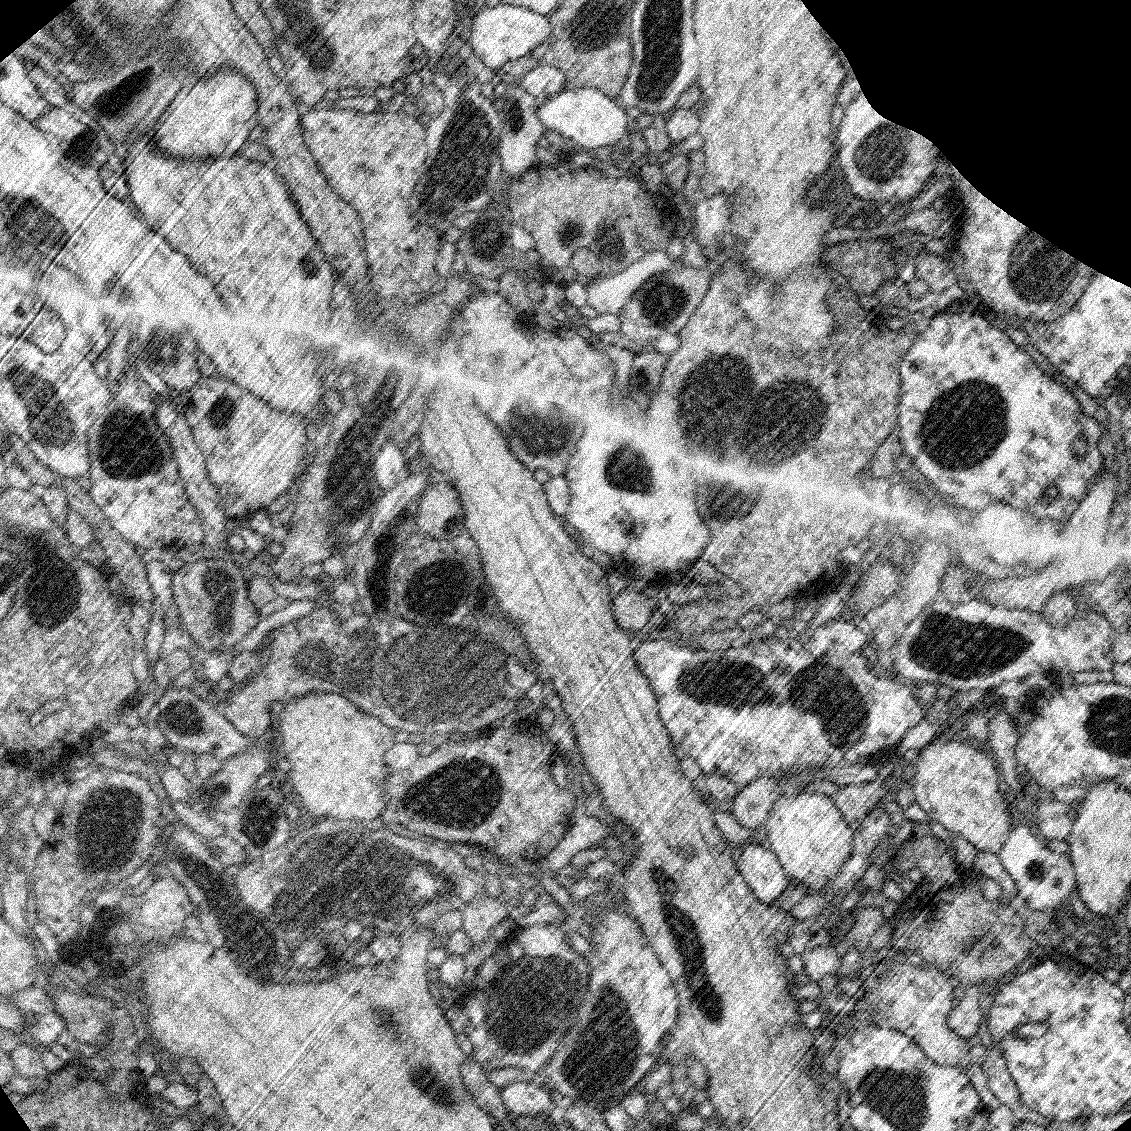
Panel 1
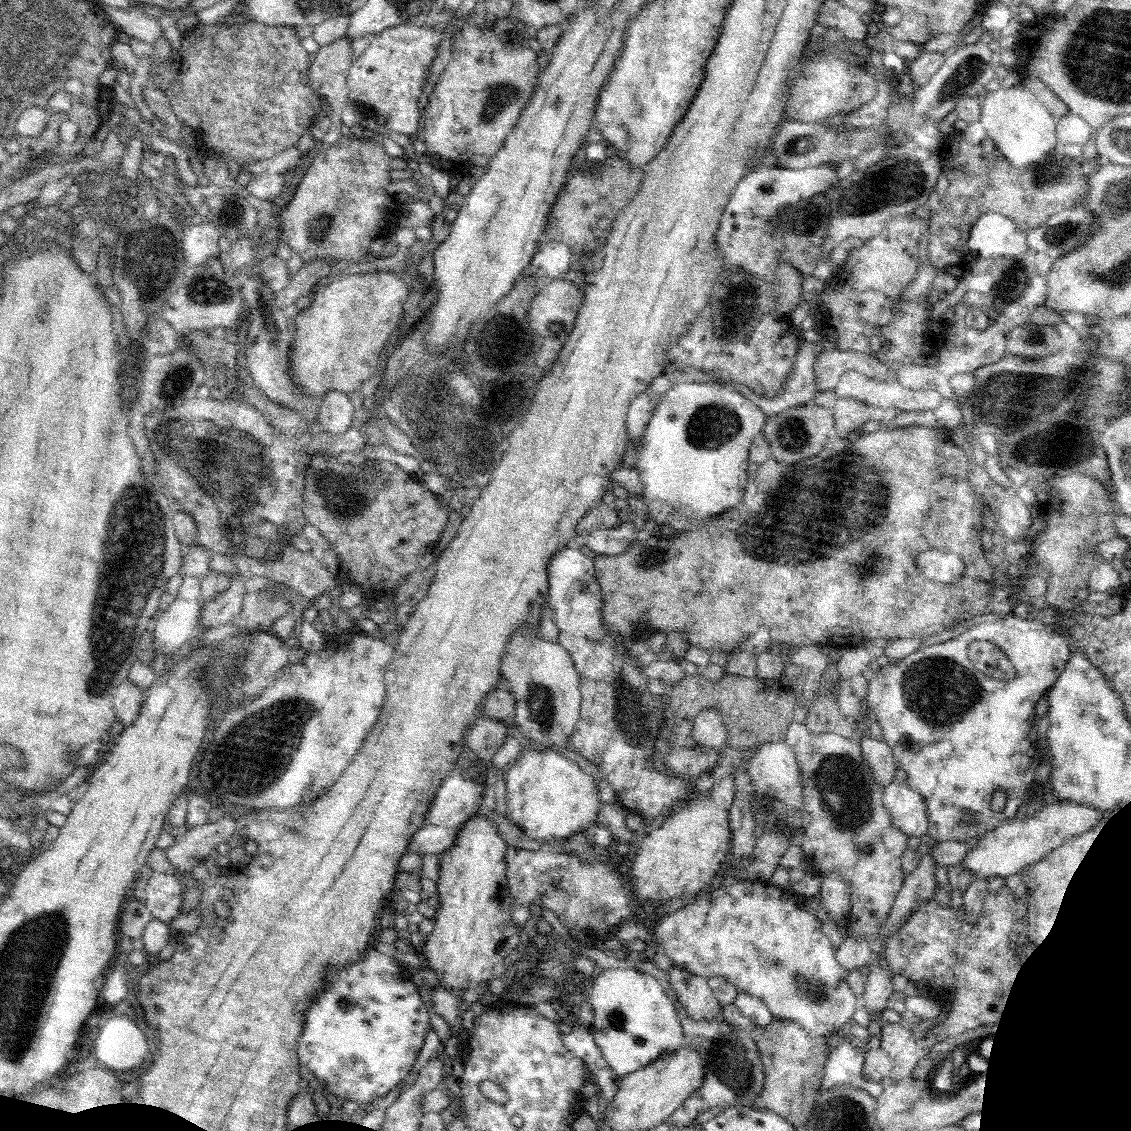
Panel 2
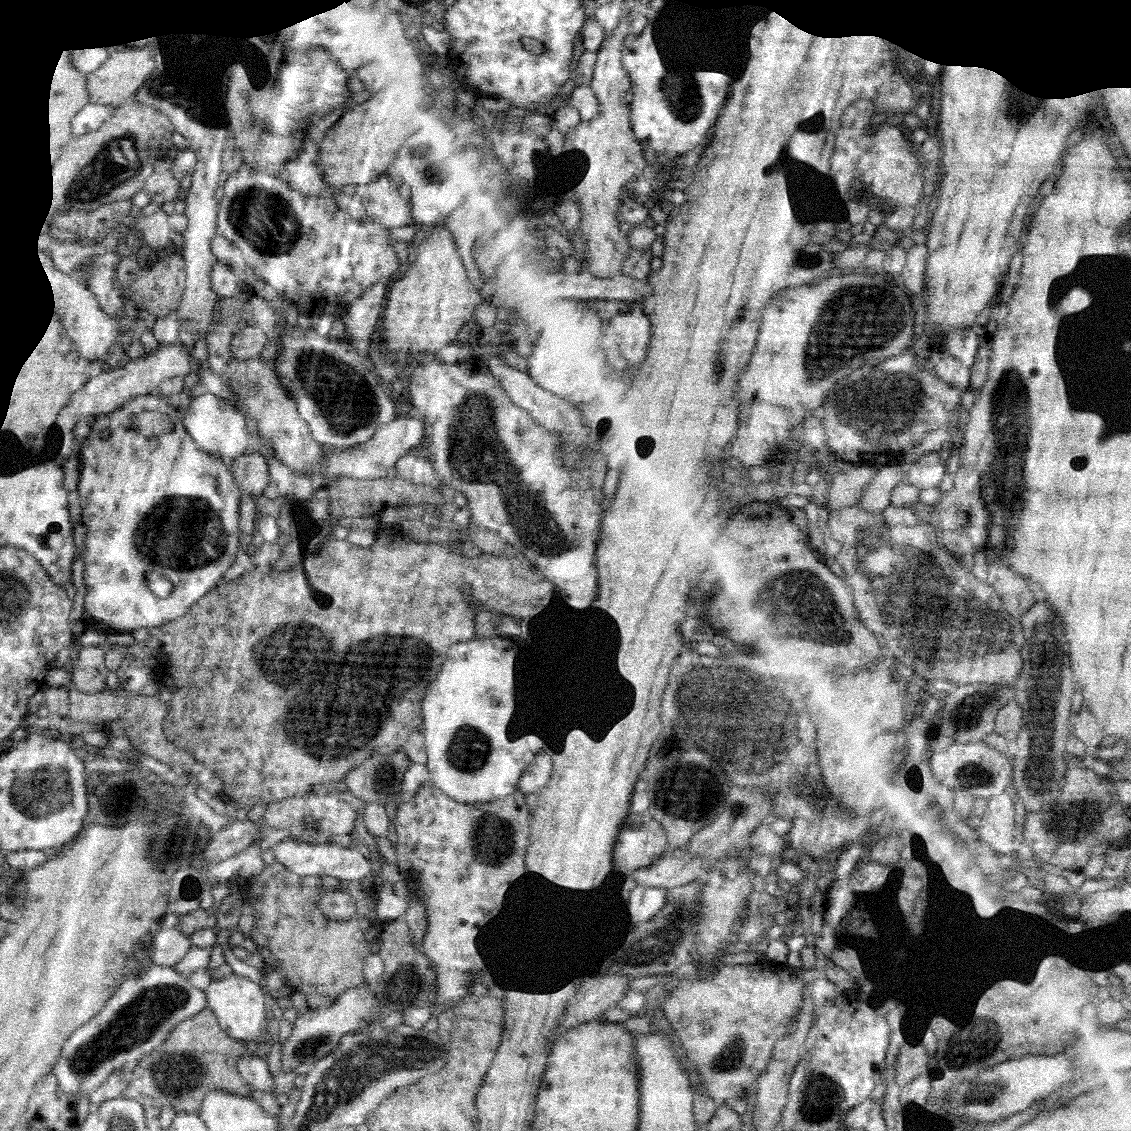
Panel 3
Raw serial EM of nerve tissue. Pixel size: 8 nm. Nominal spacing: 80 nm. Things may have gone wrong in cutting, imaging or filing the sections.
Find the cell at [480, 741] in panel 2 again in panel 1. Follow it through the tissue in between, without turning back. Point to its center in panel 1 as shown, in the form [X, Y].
[751, 805]

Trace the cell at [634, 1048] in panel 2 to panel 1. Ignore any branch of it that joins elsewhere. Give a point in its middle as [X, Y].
[1043, 878]

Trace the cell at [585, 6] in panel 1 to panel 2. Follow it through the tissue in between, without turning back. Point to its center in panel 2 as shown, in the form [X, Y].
[984, 181]

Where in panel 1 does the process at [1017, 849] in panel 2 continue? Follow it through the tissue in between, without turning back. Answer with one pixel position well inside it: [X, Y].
[1085, 531]

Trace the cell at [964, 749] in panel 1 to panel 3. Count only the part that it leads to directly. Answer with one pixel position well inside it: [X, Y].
[423, 311]

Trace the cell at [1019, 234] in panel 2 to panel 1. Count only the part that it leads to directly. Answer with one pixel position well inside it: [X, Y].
[589, 118]

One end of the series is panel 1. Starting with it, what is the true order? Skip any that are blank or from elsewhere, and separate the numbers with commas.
1, 3, 2

